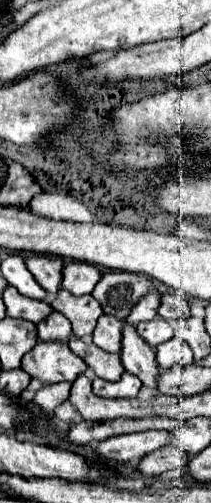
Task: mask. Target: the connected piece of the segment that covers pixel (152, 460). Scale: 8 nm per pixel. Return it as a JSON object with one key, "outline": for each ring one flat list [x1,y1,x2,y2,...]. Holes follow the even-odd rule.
{"outline":[[164,447,164,449,158,449,150,455,146,455,140,465,138,465,138,471,148,475,148,477,154,477,154,475,160,475,164,471,170,471,170,469,178,469,178,467,184,467,188,465,190,461,190,455,182,453,180,449,174,449,174,447],[182,457,184,457,184,463,182,463]]}

